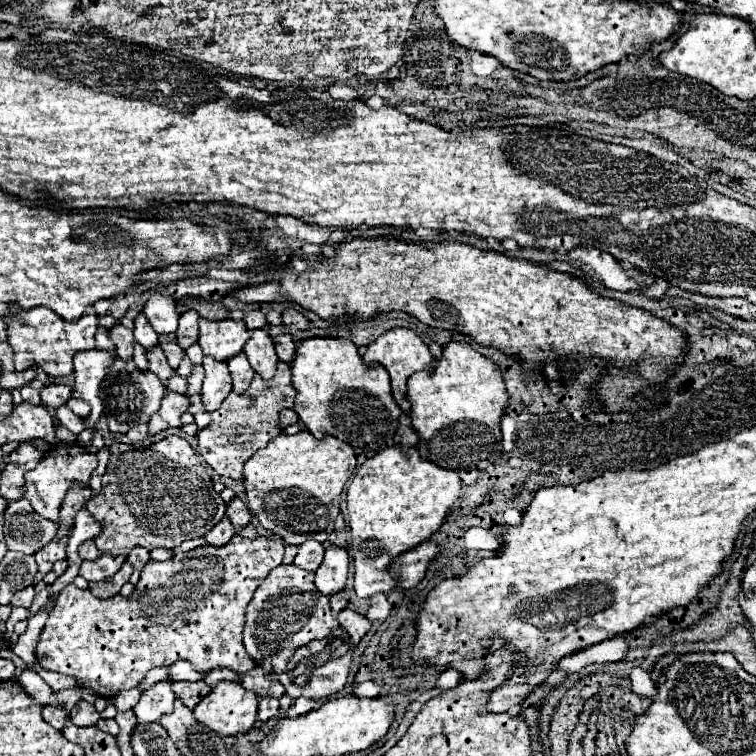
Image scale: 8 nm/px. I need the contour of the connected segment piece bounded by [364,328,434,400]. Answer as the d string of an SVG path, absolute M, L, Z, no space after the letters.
M390 328L390 330L386 330L380 338L376 338L374 342L370 342L364 348L364 360L368 364L378 362L378 364L382 364L388 370L390 380L392 380L392 394L394 394L396 400L400 400L400 398L406 396L406 380L416 370L428 370L428 368L434 366L432 352L422 342L422 338L414 330L410 330L410 328Z

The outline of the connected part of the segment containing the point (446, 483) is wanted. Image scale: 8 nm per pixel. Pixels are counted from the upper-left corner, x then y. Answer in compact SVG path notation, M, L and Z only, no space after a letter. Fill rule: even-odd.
M402 446L384 448L356 470L346 492L346 504L352 534L350 556L354 564L354 590L358 598L370 598L372 594L390 592L396 588L396 580L386 572L388 564L394 560L394 556L428 540L440 528L446 518L446 512L460 496L460 486L462 480L456 470L442 470L440 466L426 462L424 458L420 458L416 448L408 448L406 452L402 450Z

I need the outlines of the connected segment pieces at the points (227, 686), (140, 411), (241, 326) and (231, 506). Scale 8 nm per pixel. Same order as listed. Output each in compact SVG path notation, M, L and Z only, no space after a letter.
M218 682L194 708L194 718L220 736L248 732L256 722L258 696L240 682Z
M114 358L114 366L106 372L106 382L102 382L102 404L104 416L112 432L128 432L138 422L148 422L150 416L160 408L166 390L162 380L150 370L138 370L136 364L122 362L122 358Z
M200 318L200 336L198 344L202 346L204 354L214 356L216 360L226 360L238 354L246 340L250 338L250 330L246 328L244 320L206 320Z
M236 496L228 502L228 506L226 506L226 516L230 518L230 522L232 522L236 528L242 528L242 526L246 526L246 524L252 520L252 514L248 512L246 504L244 504L240 498L236 498Z

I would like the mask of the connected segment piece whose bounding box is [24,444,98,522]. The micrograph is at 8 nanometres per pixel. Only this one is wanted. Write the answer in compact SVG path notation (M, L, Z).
M78 444L58 446L58 448L52 450L52 452L58 452L58 460L56 460L54 456L44 456L34 470L26 472L26 478L24 478L24 480L26 480L26 484L24 484L26 494L24 494L24 498L30 500L32 508L34 508L40 516L44 516L44 518L48 518L48 520L52 520L52 522L58 522L58 518L60 518L60 516L58 516L58 510L60 510L60 504L62 504L62 500L64 500L66 490L70 488L70 484L72 484L74 480L80 482L80 484L88 484L92 470L98 466L98 458L96 458L96 454L86 452L86 450L84 450L82 446L78 446Z

